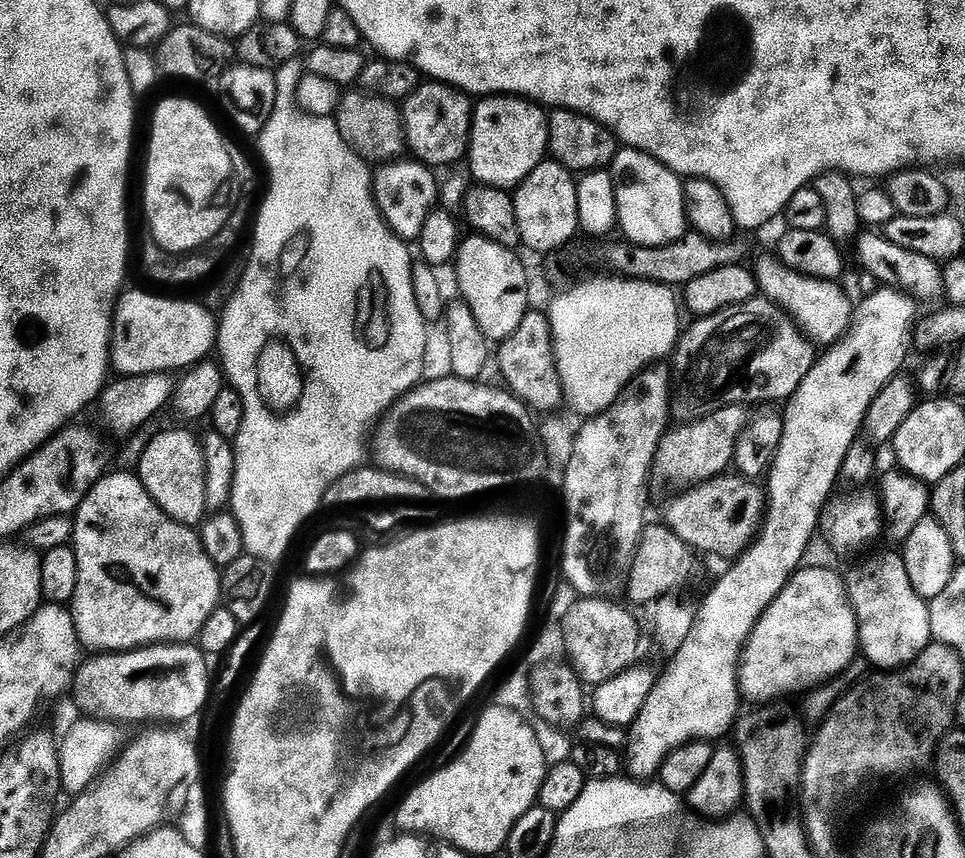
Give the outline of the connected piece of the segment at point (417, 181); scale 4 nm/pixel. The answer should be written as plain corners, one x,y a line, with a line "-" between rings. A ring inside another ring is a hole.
397,158
377,168
372,172
372,198
377,210
395,236
405,242
419,241
426,220
438,204
437,173
415,158

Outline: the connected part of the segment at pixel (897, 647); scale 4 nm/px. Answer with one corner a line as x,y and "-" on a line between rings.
899,551
880,552
869,560
864,560
849,576
846,576
848,602
856,615
858,629
858,644
862,649
863,659
869,665
880,670
895,670
909,664
928,644
933,643
934,637
930,626
928,613
929,601
922,599
918,590
914,590
914,582
910,582
910,574
906,574
906,562

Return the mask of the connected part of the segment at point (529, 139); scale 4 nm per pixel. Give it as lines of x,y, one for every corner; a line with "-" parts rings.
492,94
481,100
472,114
471,175
490,188
515,189
546,159
548,112
533,101
507,94

